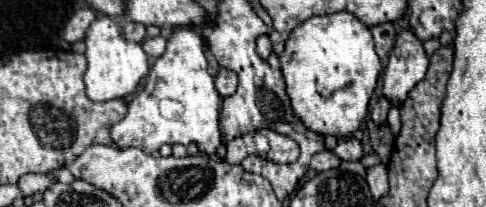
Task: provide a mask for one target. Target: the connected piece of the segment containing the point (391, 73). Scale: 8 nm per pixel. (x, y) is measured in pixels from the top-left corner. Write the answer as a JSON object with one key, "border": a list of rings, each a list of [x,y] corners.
{"border":[[[404,30],[392,52],[384,72],[382,94],[390,106],[402,106],[408,98],[408,92],[424,78],[428,70],[428,56],[422,48],[422,42],[412,30]]]}

